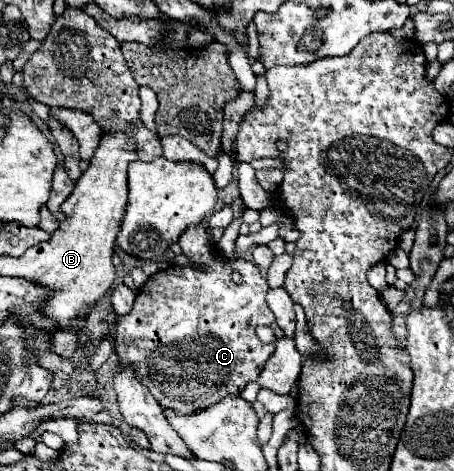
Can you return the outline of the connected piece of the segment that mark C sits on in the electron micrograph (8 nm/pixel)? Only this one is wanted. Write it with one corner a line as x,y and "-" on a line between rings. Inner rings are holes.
204,224
186,228
178,244
182,248
182,254
186,254
202,268
196,270
192,266
172,266
152,274
138,290
132,310
126,316
118,318
116,354
120,360
136,366
138,378
148,386
158,404
168,406
180,414
192,414
216,404
228,394
240,394
248,382
258,378
268,356
274,352
274,342
262,342
256,336
256,326
270,326
276,338
282,338
284,332
278,328
274,312
270,312
266,304
268,282
256,264
248,260
244,260
244,264
234,264
232,260
224,262
218,258
216,254
220,252
210,242
-
234,272
242,276
240,284
232,280

